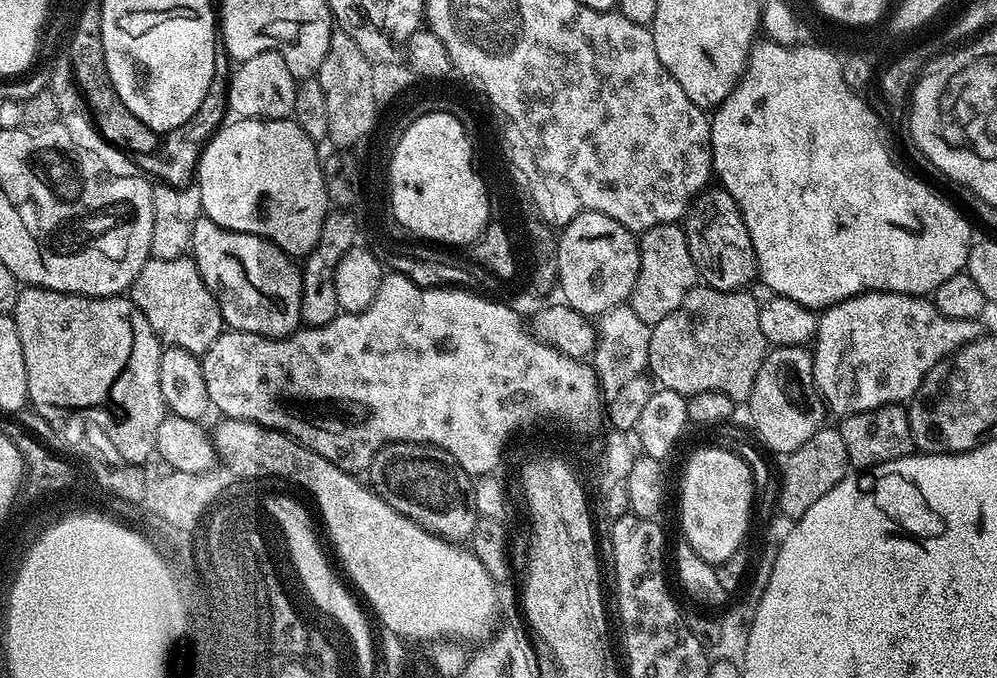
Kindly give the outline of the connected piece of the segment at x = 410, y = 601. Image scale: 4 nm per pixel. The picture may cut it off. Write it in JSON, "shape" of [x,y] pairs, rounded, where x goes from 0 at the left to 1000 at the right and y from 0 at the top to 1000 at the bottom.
{"shape":[[[252,619],[220,621],[215,637],[215,667],[233,689],[232,699],[246,709],[260,709],[263,702],[290,702],[301,720],[306,720],[317,736],[321,761],[329,777],[329,791],[336,819],[349,842],[348,854],[357,860],[356,872],[369,883],[368,895],[377,901],[377,909],[392,931],[392,937],[407,937],[413,947],[433,944],[436,938],[477,938],[493,914],[497,897],[498,863],[487,847],[483,829],[468,807],[450,799],[419,776],[410,761],[399,758],[368,712],[360,714],[352,696],[345,696],[335,681],[323,676],[306,655],[300,655],[292,643],[275,631],[264,631]]]}

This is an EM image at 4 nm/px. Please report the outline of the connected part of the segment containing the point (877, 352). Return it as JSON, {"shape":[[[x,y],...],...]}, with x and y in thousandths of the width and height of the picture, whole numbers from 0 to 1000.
{"shape":[[[865,431],[821,462],[816,497],[818,513],[814,519],[818,572],[826,586],[829,606],[834,612],[836,608],[839,617],[872,608],[887,596],[914,591],[934,543],[969,512],[974,501],[983,500],[983,481],[983,472],[949,469],[931,440],[906,437],[903,431]]]}

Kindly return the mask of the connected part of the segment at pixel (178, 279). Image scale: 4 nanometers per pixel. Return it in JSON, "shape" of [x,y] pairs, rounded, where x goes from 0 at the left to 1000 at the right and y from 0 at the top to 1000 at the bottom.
{"shape":[[[192,376],[170,383],[150,381],[132,417],[130,441],[146,463],[146,475],[150,475],[150,487],[154,487],[161,509],[191,516],[199,527],[215,510],[227,484],[219,445],[207,416],[203,416],[203,404]]]}

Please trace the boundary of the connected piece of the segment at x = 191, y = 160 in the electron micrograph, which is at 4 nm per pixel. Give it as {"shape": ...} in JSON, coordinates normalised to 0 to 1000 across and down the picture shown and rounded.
{"shape":[[[224,68],[217,69],[215,74],[215,118],[211,121],[211,133],[207,133],[207,145],[203,145],[203,156],[199,156],[197,167],[187,180],[183,180],[183,186],[163,196],[158,212],[158,227],[139,232],[138,246],[141,254],[155,263],[161,271],[170,271],[176,277],[188,277],[194,270],[197,245],[201,239],[201,229],[205,224],[205,214],[213,205],[213,196],[227,177],[229,165],[228,117],[231,109],[228,102],[225,105],[225,87],[229,84],[229,77]]]}

